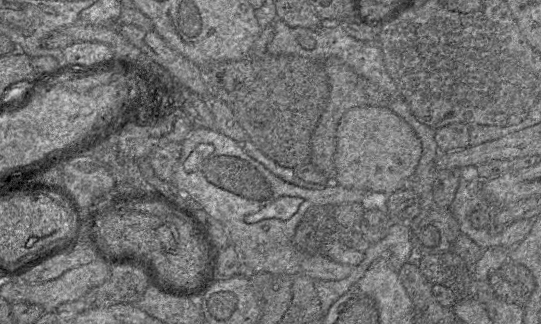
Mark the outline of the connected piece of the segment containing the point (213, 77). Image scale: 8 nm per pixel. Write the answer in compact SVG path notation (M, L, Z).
M265 53L199 67L211 96L228 104L249 140L265 155L287 168L310 163L311 137L330 94L322 61Z

